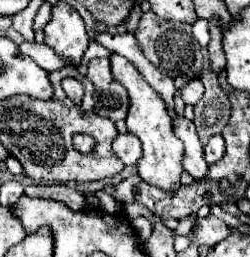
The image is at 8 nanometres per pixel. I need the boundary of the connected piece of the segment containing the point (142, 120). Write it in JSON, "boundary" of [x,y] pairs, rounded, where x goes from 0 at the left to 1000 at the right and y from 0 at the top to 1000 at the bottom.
{"boundary":[[[452,210],[444,218],[444,249],[452,249],[452,288],[468,296],[468,311],[508,342],[516,381],[524,381],[524,412],[516,412],[516,444],[508,444],[508,506],[524,521],[540,521],[564,545],[572,568],[572,615],[548,630],[556,654],[556,685],[604,716],[628,724],[660,747],[700,747],[724,732],[724,623],[732,623],[732,560],[724,545],[692,521],[692,490],[684,490],[684,459],[668,444],[660,397],[644,389],[644,374],[572,311],[572,296],[532,265],[532,249],[476,218]]]}

